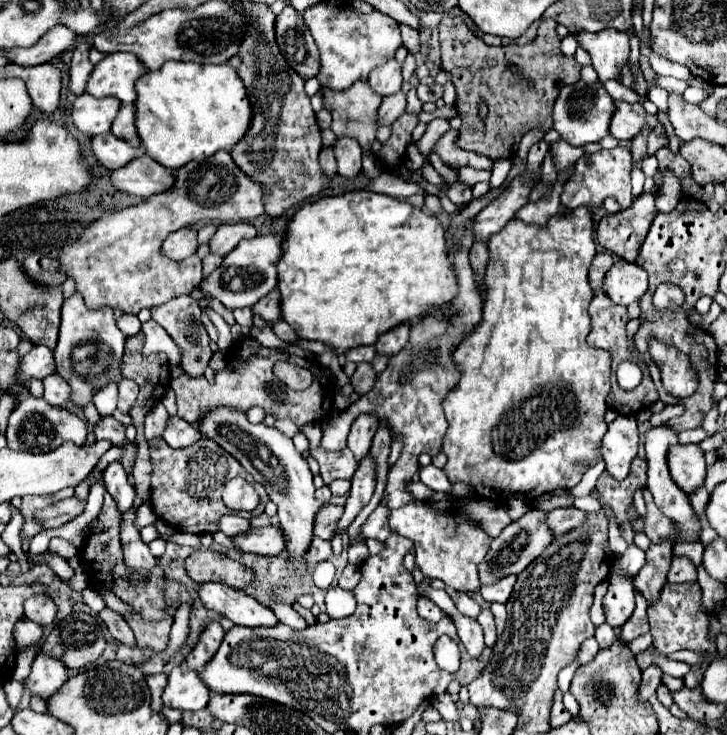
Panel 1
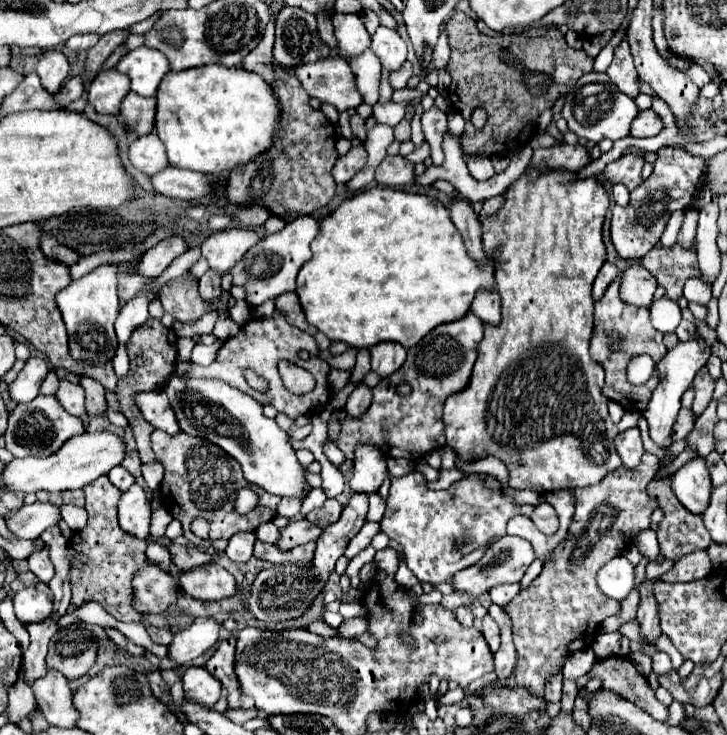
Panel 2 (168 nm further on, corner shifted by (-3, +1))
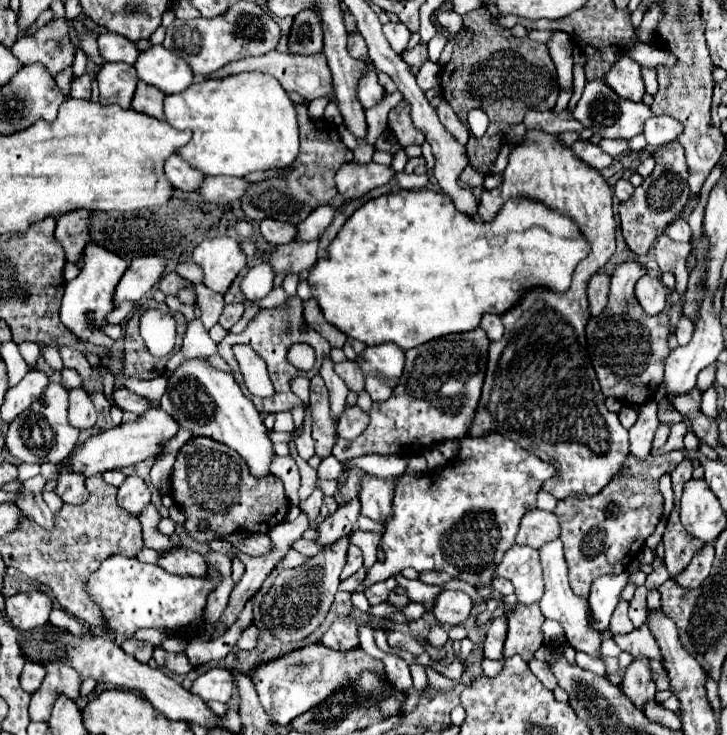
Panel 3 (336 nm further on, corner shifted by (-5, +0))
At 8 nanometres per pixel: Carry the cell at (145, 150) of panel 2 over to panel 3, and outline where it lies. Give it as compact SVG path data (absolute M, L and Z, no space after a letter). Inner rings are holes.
M172 155L170 159L166 159L164 171L166 171L166 177L170 179L170 183L176 189L182 189L186 193L198 191L204 181L204 173L194 169L190 163L184 163L184 159L180 155Z

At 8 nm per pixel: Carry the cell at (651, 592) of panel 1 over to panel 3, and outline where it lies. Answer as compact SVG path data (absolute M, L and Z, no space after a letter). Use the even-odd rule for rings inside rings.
M640 657L634 663L630 663L626 677L624 677L624 695L640 709L644 711L644 703L650 699L654 699L656 695L656 687L652 683L650 677L650 667L648 667L648 659Z

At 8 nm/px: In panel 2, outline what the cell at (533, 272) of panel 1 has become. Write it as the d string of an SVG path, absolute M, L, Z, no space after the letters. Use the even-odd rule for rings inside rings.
M540 166L542 176L536 182L528 182L524 176L520 176L516 182L510 184L510 188L506 190L506 202L504 206L492 216L486 218L482 222L482 242L484 242L484 252L488 254L488 258L492 258L494 262L494 276L496 276L496 288L500 292L502 298L502 322L498 326L492 324L484 324L484 338L478 344L478 360L474 364L470 382L466 384L466 388L462 388L460 392L454 392L446 398L444 402L444 426L446 426L446 444L466 462L476 462L482 460L486 456L496 456L500 458L510 476L508 476L508 486L512 488L530 488L536 492L554 492L560 488L584 488L584 486L592 486L596 482L600 482L606 472L616 470L618 466L622 466L622 460L618 458L616 450L614 450L614 436L624 428L636 426L640 418L624 418L622 424L614 424L608 416L608 398L602 394L604 388L604 368L592 360L590 356L590 340L592 340L592 330L594 330L594 298L592 298L592 282L598 274L598 270L602 268L602 264L606 262L606 248L602 242L602 224L604 224L604 216L606 210L610 206L610 198L606 194L606 190L602 188L602 184L596 178L586 178L586 180L576 180L572 172L562 172L562 170L554 170L554 172L546 172L546 166ZM494 396L494 408L492 408L492 416L488 416L488 408Z

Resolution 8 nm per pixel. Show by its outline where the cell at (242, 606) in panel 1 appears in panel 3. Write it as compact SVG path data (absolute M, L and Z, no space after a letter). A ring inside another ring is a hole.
M176 547L166 553L160 553L158 565L176 575L196 575L196 577L208 575L206 559L188 547Z

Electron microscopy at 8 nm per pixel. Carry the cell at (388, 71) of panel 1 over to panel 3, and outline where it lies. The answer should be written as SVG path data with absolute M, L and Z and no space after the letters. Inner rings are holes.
M396 21L396 23L386 23L384 25L384 35L386 35L386 39L388 39L388 43L390 43L390 47L396 51L396 53L402 53L404 51L404 47L406 47L406 43L408 43L408 39L410 39L410 31L404 27L404 23L400 23L400 21Z

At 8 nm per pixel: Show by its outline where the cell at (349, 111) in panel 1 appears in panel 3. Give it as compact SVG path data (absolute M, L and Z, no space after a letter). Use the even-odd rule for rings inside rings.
M270 51L268 55L260 55L260 57L248 57L248 59L240 59L236 63L228 63L226 67L222 67L220 71L214 71L212 75L206 75L204 79L222 79L228 75L238 75L238 73L246 73L246 71L260 71L260 73L268 73L272 77L276 77L280 81L280 85L284 87L284 91L296 91L298 95L306 97L308 101L318 99L328 95L332 99L332 75L326 63L324 55L292 55L292 53L280 53L280 51Z

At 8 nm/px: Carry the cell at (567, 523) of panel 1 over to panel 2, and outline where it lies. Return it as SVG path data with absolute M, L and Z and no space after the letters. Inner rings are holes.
M546 502L538 504L530 518L532 518L532 522L536 524L536 528L542 534L546 534L546 536L556 534L556 530L558 530L558 514L556 514L556 510L550 504L546 504Z

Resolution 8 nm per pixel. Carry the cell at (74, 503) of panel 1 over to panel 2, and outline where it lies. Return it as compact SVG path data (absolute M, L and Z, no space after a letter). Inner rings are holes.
M34 502L30 506L22 506L14 518L6 518L8 530L24 540L36 540L40 534L52 526L56 526L62 520L60 508L54 504Z

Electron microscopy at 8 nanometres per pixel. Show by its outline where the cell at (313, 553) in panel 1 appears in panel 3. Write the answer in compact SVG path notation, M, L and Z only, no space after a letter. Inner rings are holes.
M230 533L230 535L222 535L218 539L228 541L232 547L236 547L238 551L252 555L252 557L268 553L268 547L270 547L270 539L266 533L256 533L256 535L250 535L246 539L242 539L242 535L238 535L238 533Z

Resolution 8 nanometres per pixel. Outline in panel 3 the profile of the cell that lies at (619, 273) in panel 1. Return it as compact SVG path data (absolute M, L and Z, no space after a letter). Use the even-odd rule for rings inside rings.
M644 275L644 279L636 283L636 299L648 315L658 315L666 307L666 287L658 277Z

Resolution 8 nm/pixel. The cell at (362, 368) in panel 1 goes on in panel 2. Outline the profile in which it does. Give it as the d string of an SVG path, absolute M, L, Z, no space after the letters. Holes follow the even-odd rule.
M360 382L356 390L350 394L344 410L348 412L348 416L356 416L356 414L362 414L370 406L370 402L372 402L372 388Z

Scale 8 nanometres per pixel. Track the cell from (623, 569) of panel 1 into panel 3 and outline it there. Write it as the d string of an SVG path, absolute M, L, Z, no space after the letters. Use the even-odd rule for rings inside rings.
M622 571L620 575L604 575L592 583L588 621L598 631L608 629L612 611L620 601L620 591L626 587L626 581L628 581L628 573Z

